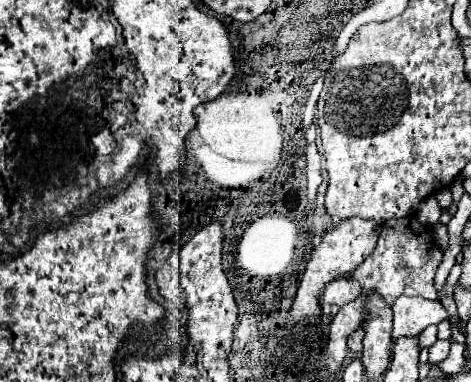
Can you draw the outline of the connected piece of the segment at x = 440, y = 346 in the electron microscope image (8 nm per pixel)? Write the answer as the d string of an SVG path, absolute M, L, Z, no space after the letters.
M436 340L430 348L430 362L442 362L450 352L450 340Z

